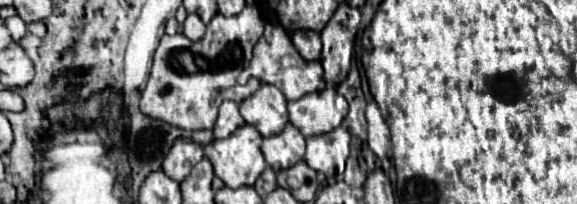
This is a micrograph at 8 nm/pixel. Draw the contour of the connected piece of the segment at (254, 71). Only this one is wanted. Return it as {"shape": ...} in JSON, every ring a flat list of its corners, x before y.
{"shape":[[268,21,264,35,260,37,260,41,254,45,254,57,250,67,240,75,240,83,246,83,246,79,256,77,262,83,270,83,276,85,284,97,288,101,300,99,306,93,314,93,324,89,324,77,322,77,322,65,320,61,304,61,300,57,300,53,294,49,288,33,284,33,284,29,280,29,280,25,276,25,276,21]]}

